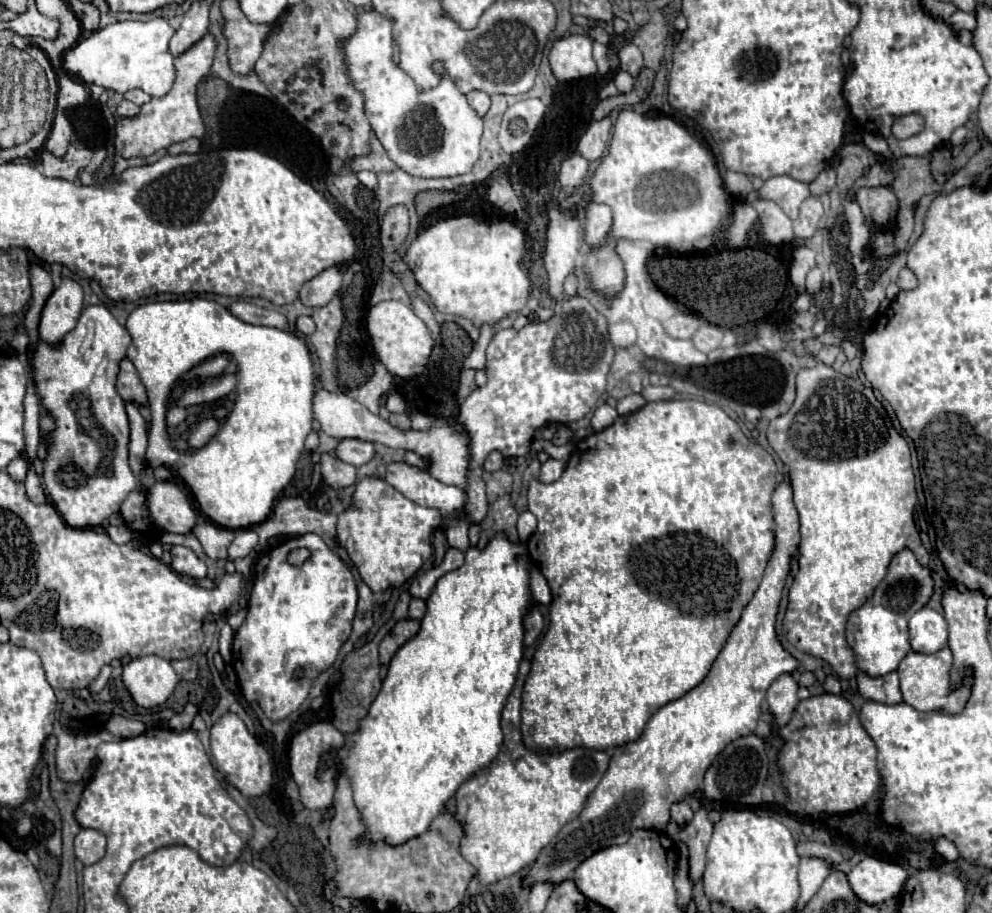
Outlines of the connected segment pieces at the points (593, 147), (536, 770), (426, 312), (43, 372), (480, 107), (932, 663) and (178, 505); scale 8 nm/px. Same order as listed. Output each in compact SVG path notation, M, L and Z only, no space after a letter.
M605 116L601 120L593 120L587 132L581 136L577 150L583 156L587 156L587 160L597 160L603 156L609 138L611 138L611 118Z
M523 660L519 664L517 672L517 682L513 686L513 692L503 708L501 716L501 728L505 734L503 746L499 756L491 762L489 768L481 770L475 774L471 780L467 780L455 794L455 820L463 828L463 838L459 844L459 852L467 862L473 864L477 870L477 878L481 884L493 884L503 878L509 878L517 872L521 872L525 866L531 866L539 852L551 842L551 838L569 822L579 816L583 810L583 804L589 796L589 792L595 790L599 784L601 776L605 774L609 766L609 756L601 750L591 750L591 748L573 748L565 750L561 754L549 756L549 754L535 754L527 750L521 742L521 730L519 730L519 708L521 708L521 692L523 692L523 682L529 674L529 660Z
M413 296L413 310L415 310L415 314L429 326L429 330L431 330L431 334L433 334L433 338L439 342L441 340L441 334L439 334L439 330L441 330L441 326L435 322L435 318L433 318L433 312L431 312L431 308L419 298L419 296Z
M87 306L79 316L77 326L63 338L59 346L47 346L39 342L35 356L31 356L31 368L35 368L35 382L41 406L47 408L57 422L57 428L51 434L51 452L43 462L43 482L57 512L73 528L99 526L111 514L119 512L129 492L139 488L147 490L151 482L155 482L153 476L135 476L127 462L129 422L125 404L115 390L115 380L119 372L119 360L123 360L129 344L129 332L113 318L113 314L105 306Z
M479 90L469 92L469 94L467 94L467 102L471 104L471 108L473 108L479 116L483 116L483 114L489 110L489 96L487 96L485 92L479 92Z
M945 646L939 652L933 654L921 654L921 652L909 652L901 664L897 666L899 684L901 684L901 696L903 702L913 706L915 710L929 712L929 710L945 710L945 712L959 712L969 696L969 684L963 682L959 688L949 688L949 670L951 670L951 650Z
M155 482L147 492L147 508L153 524L171 534L191 532L197 520L193 502L175 482Z

